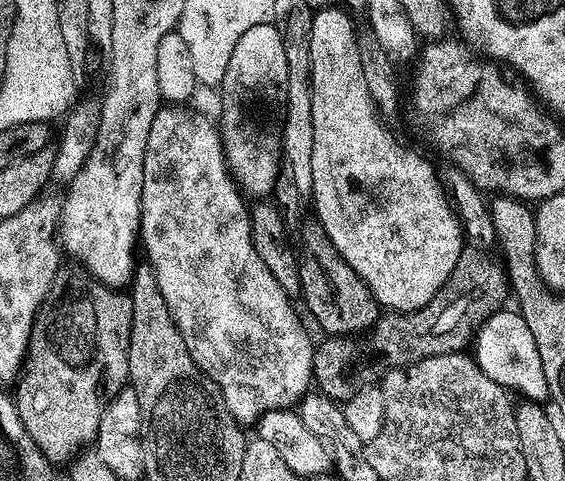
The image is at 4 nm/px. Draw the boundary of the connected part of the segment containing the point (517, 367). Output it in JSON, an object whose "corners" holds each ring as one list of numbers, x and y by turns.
{"corners":[[503,307,478,326,472,338,472,356,480,371,484,371,488,379,492,379,503,389,519,389,523,393,521,396,527,401,542,403,549,398,540,351,536,351,536,339,532,339,532,331,528,331,528,323,517,308]]}

